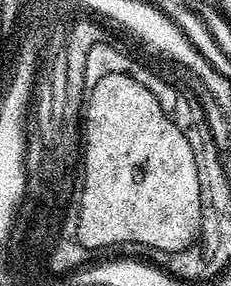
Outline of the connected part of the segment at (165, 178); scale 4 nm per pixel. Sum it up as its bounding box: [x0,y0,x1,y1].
[80,73,203,255]

